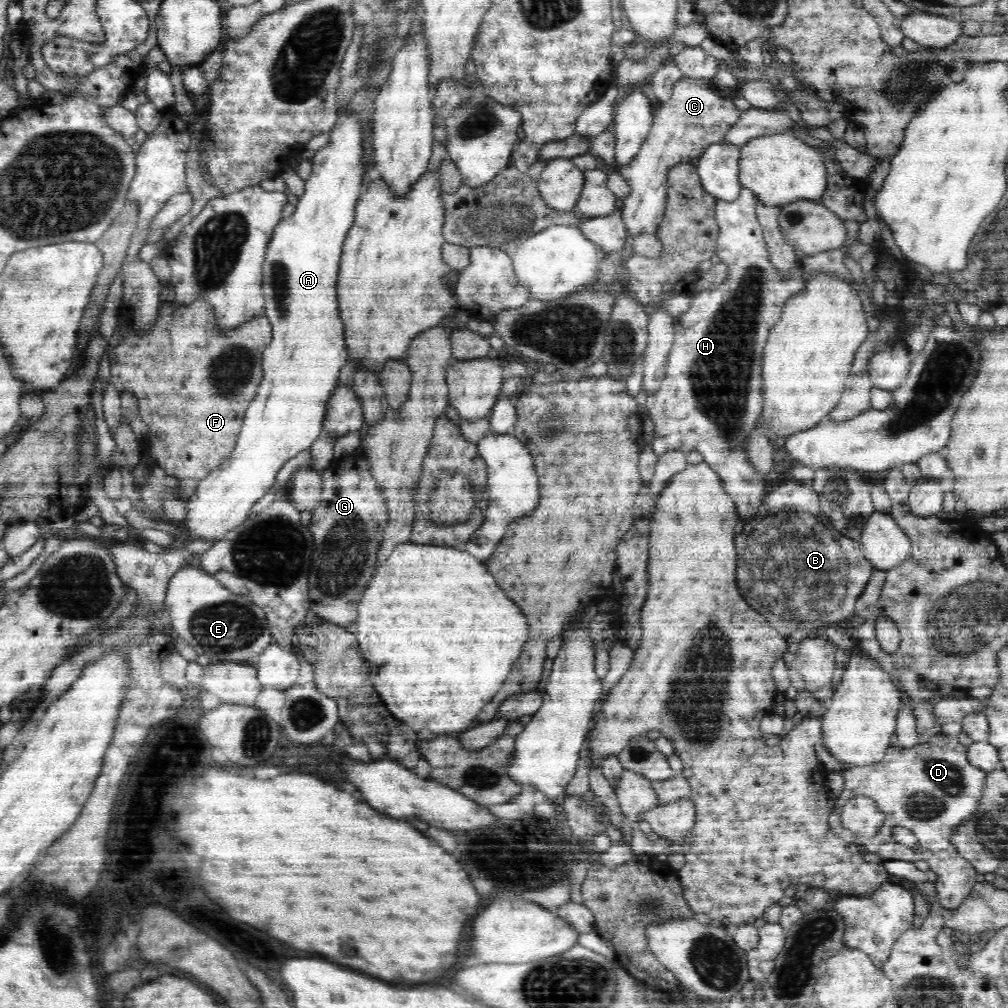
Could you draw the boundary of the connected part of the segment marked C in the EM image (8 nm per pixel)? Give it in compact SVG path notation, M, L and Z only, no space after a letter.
M683 77L674 84L670 100L661 103L655 109L649 135L638 150L638 154L634 156L634 160L627 166L616 169L618 174L624 177L632 187L631 193L624 199L624 207L621 208L628 235L635 237L636 235L655 234L665 212L666 181L670 168L681 163L694 162L710 144L722 143L726 132L740 120L740 116L742 113L733 102L733 97L721 96L712 79Z

